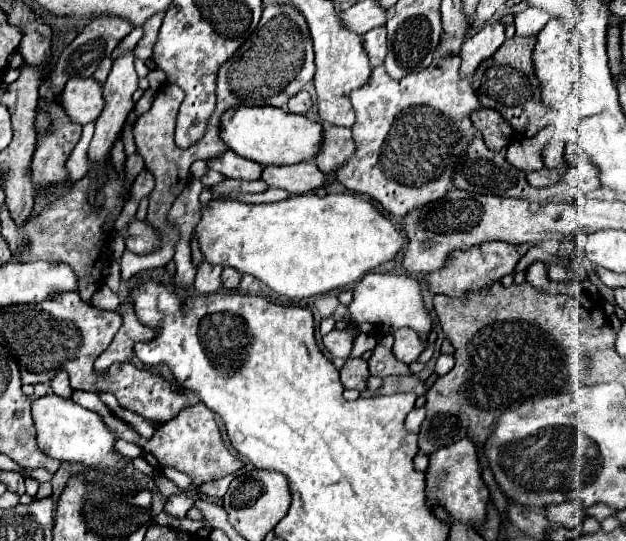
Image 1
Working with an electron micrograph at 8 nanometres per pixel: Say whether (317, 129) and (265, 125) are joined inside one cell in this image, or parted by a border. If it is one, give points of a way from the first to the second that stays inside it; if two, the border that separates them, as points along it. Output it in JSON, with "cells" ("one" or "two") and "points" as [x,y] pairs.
{"cells":"one","points":[[283,130]]}

